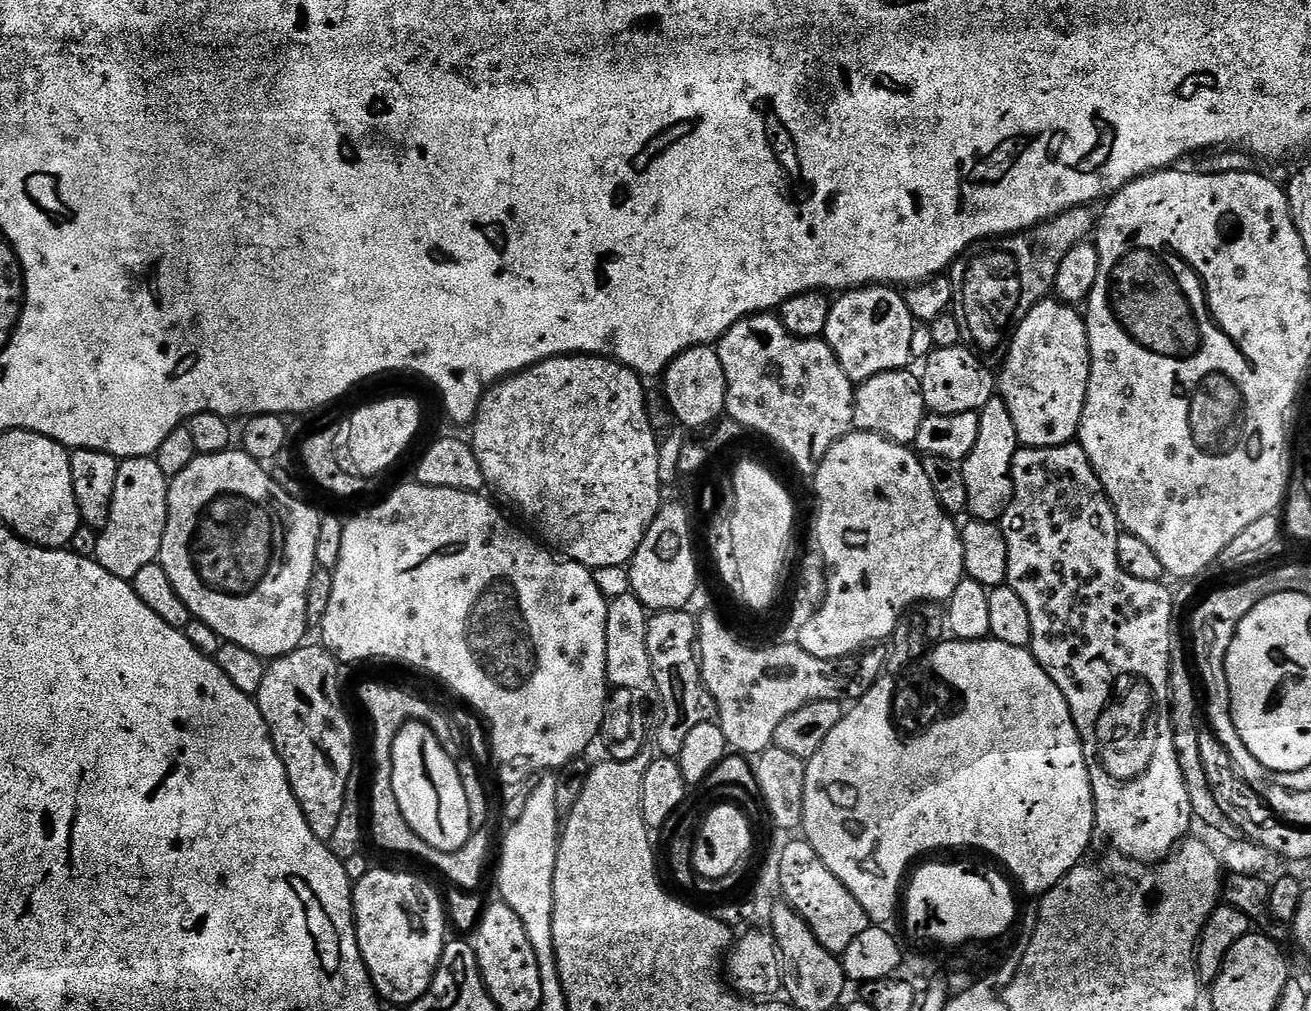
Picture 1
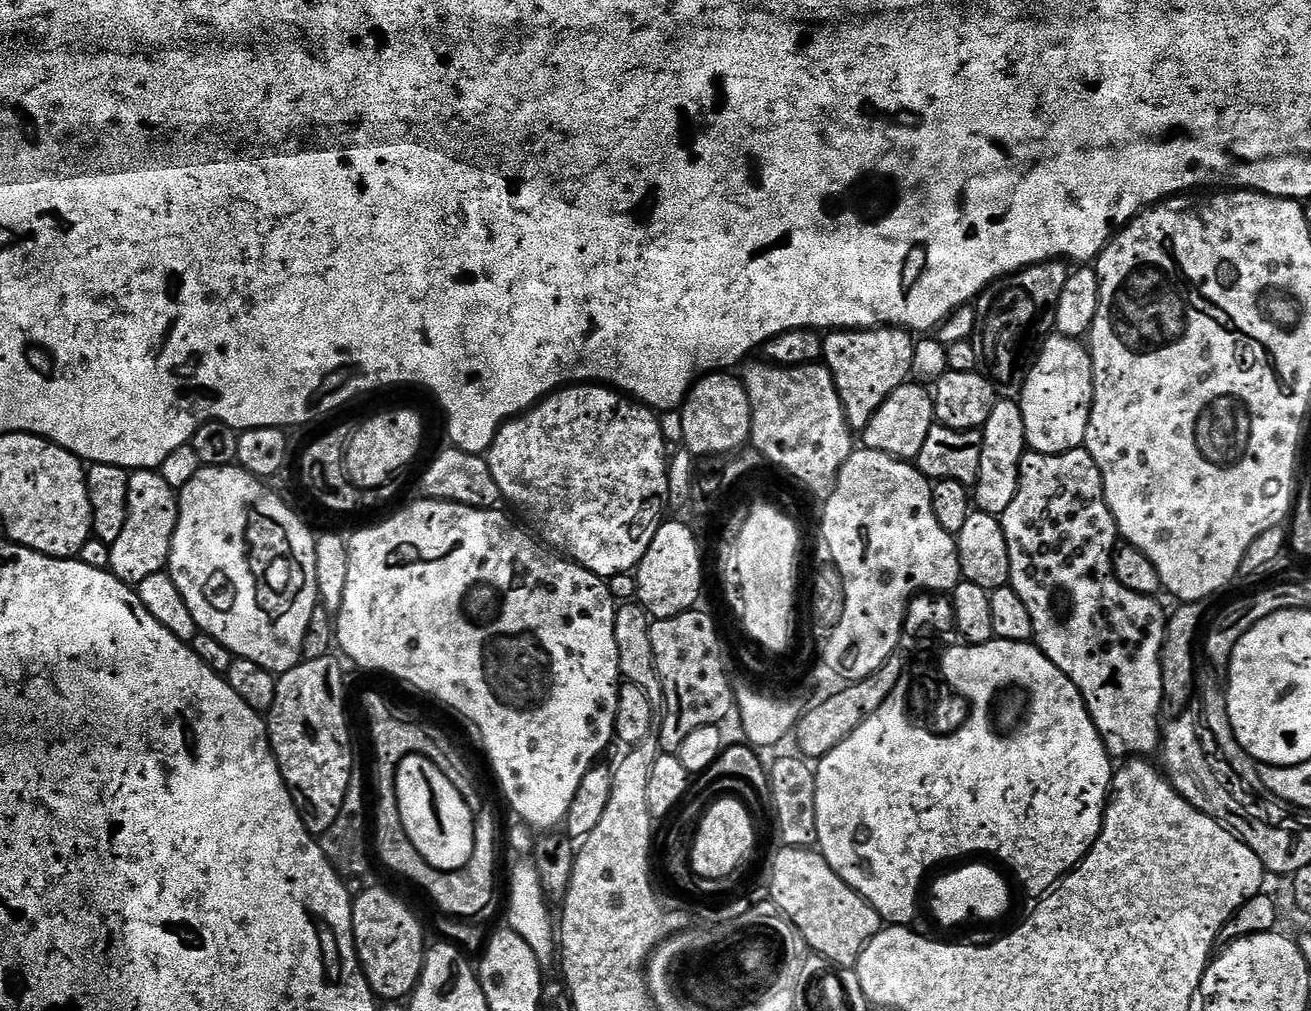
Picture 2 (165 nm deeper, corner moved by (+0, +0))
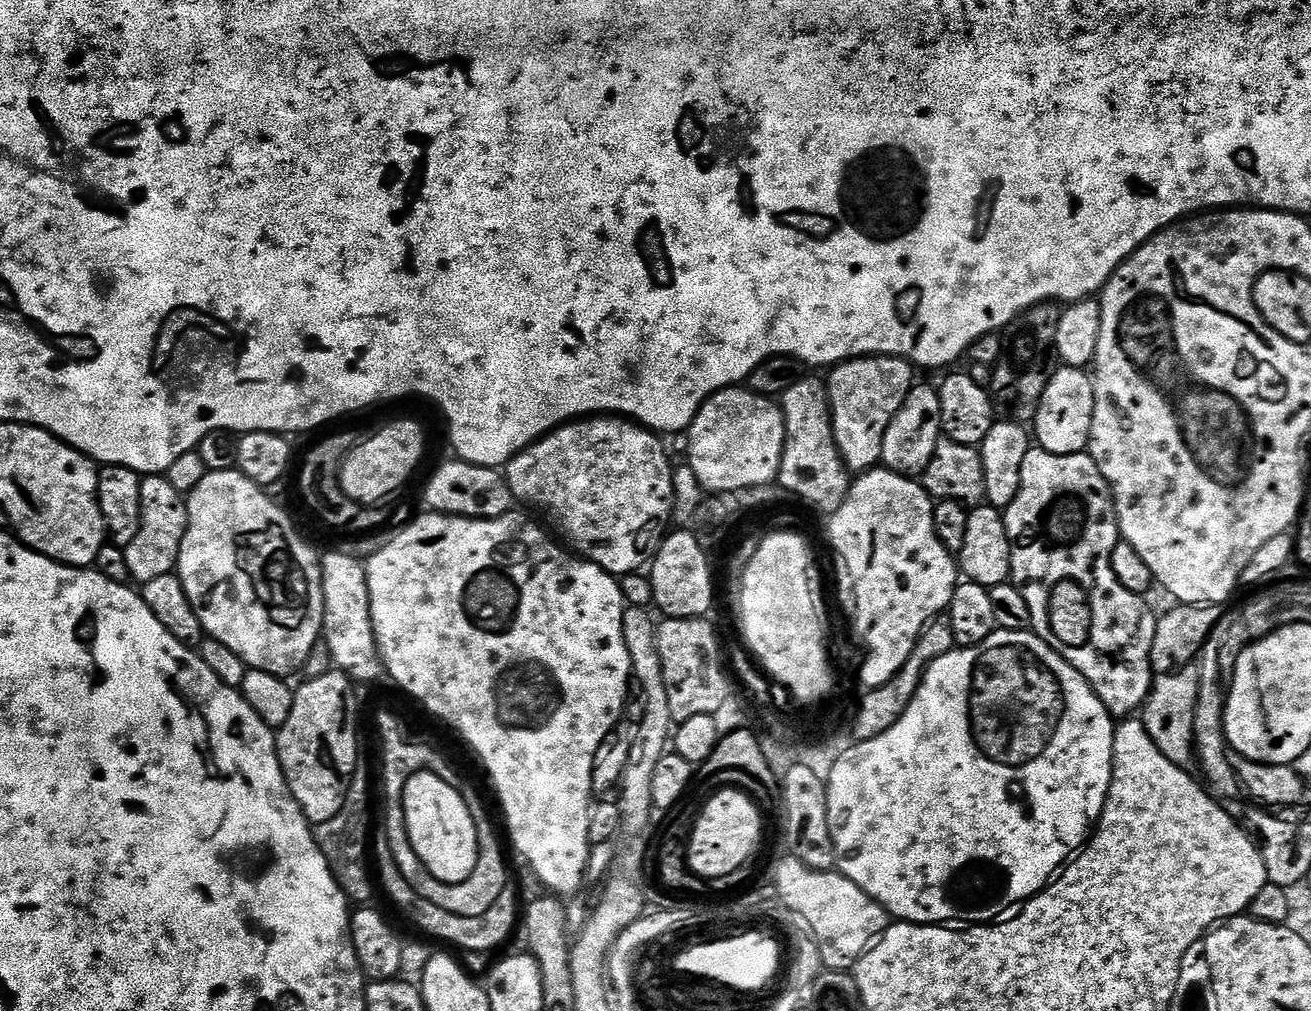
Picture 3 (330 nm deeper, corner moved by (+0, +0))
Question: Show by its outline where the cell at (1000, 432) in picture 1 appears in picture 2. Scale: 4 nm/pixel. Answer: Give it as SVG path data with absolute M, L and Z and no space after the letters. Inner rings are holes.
M997 399L982 429L982 462L974 485L974 504L981 512L1003 517L1006 506L1014 502L1020 481L1020 463L1026 451L1026 430L1022 410L1016 400Z

